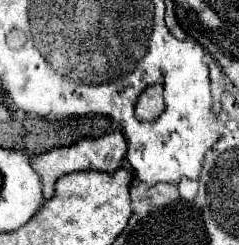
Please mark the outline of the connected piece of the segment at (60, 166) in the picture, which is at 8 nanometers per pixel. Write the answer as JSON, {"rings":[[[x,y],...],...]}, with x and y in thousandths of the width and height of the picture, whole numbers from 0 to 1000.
{"rings":[[[481,531],[481,539],[439,547],[423,563],[356,563],[356,571],[339,571],[314,596],[230,604],[230,612],[205,612],[205,620],[188,620],[172,637],[138,637],[130,669],[138,669],[146,702],[172,718],[172,735],[180,735],[180,784],[188,784],[188,808],[205,816],[230,792],[230,743],[255,718],[322,702],[322,694],[372,694],[372,686],[473,710],[506,678],[506,661],[523,645],[523,620],[531,620],[531,580],[523,580],[506,531]]]}

